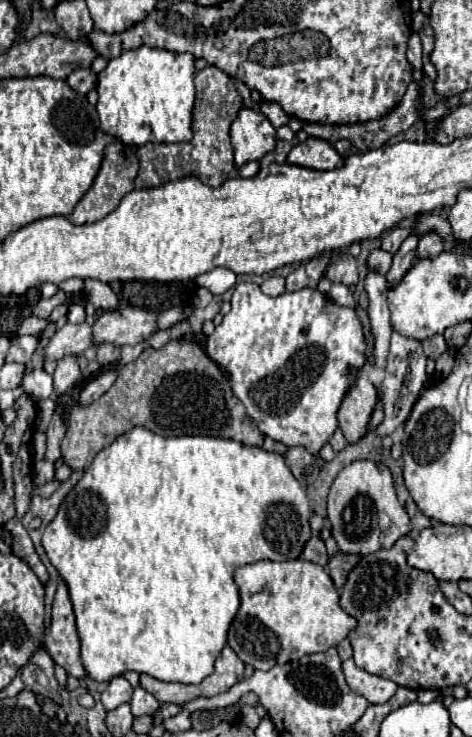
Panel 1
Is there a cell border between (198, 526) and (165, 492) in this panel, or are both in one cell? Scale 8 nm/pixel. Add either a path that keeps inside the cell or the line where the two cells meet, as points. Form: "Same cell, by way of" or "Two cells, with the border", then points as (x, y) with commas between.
Same cell, by way of (186, 508)

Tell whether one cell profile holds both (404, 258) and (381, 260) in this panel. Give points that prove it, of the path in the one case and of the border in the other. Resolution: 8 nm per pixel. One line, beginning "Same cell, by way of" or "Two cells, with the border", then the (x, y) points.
Two cells, with the border (386, 276), (393, 263), (393, 254)

